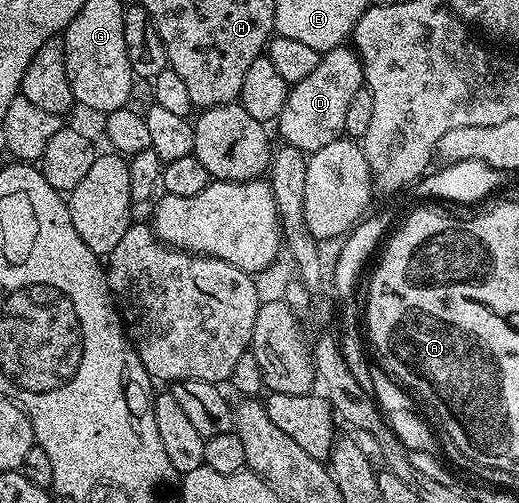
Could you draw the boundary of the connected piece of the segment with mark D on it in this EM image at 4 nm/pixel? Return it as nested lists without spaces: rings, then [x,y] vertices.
[[[342,44],[334,50],[324,51],[319,68],[315,68],[307,80],[292,83],[287,104],[283,104],[283,112],[275,119],[275,127],[288,145],[301,151],[312,152],[324,148],[342,137],[351,96],[363,89],[364,80],[365,68],[356,50]]]

